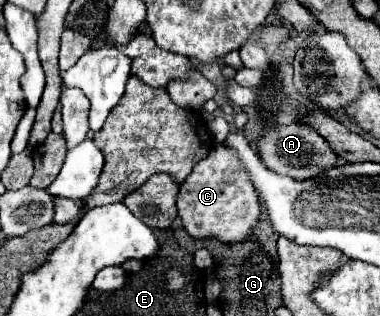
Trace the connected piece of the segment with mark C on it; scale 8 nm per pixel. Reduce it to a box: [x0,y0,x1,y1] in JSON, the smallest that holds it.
[177,144,261,242]

